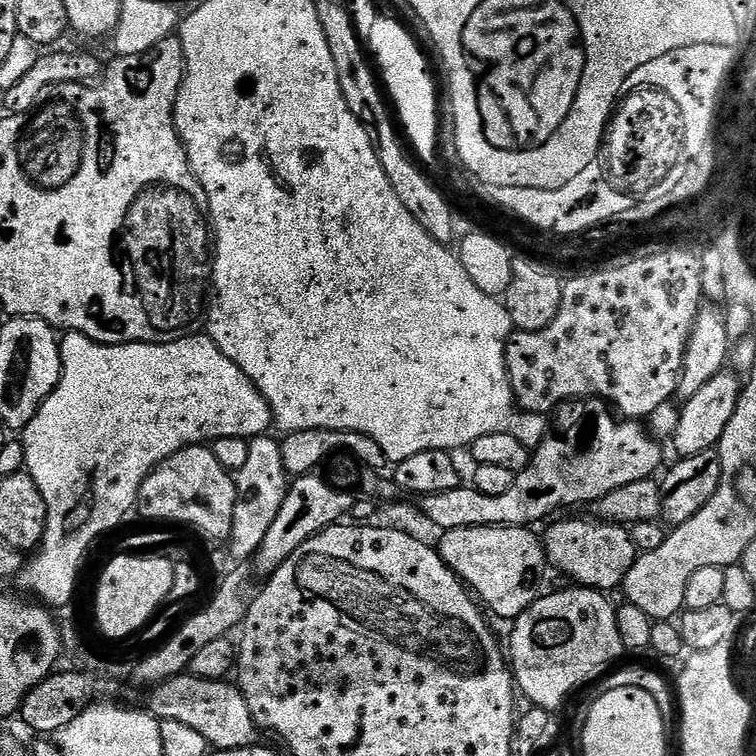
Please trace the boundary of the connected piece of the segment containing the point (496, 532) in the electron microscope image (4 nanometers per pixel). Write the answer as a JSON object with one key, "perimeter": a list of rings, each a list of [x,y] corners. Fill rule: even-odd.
{"perimeter":[[[474,526],[462,530],[450,530],[439,538],[438,551],[446,566],[455,576],[460,577],[474,593],[475,599],[489,613],[501,616],[507,622],[515,621],[517,616],[539,600],[541,589],[532,588],[540,580],[546,569],[544,541],[535,536],[531,527],[487,528]]]}

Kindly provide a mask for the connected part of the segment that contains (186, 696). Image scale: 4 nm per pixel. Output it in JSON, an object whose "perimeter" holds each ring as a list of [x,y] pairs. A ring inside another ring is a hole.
{"perimeter":[[[181,674],[155,685],[149,692],[152,693],[146,708],[157,720],[173,720],[191,726],[206,738],[208,745],[221,753],[235,748],[251,748],[257,743],[258,729],[239,687],[232,685],[231,688],[224,680],[199,680],[197,676]]]}

